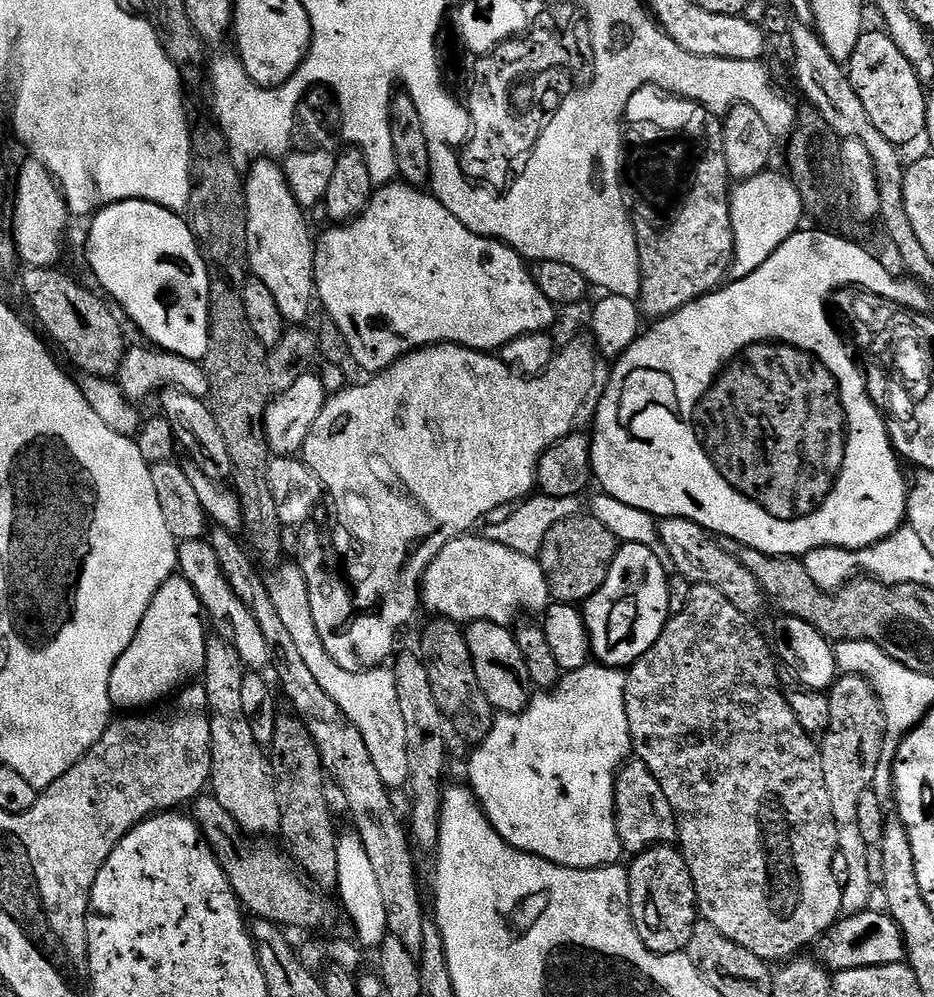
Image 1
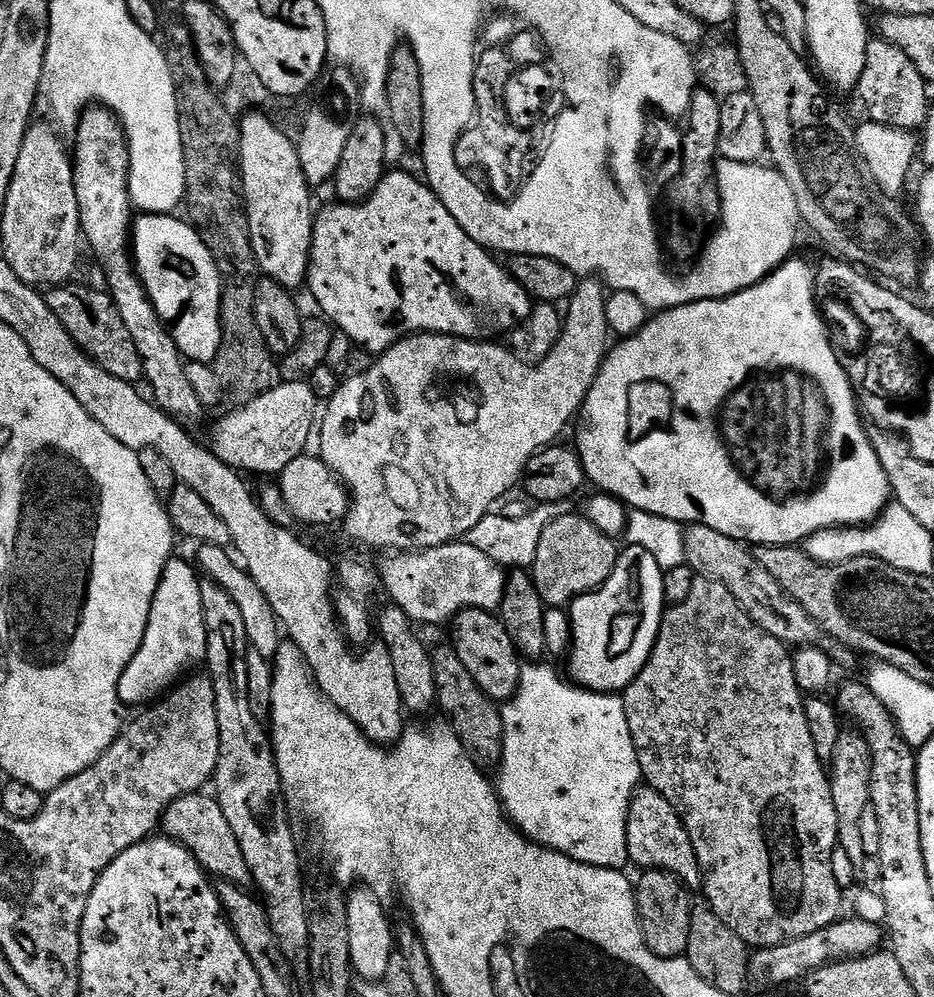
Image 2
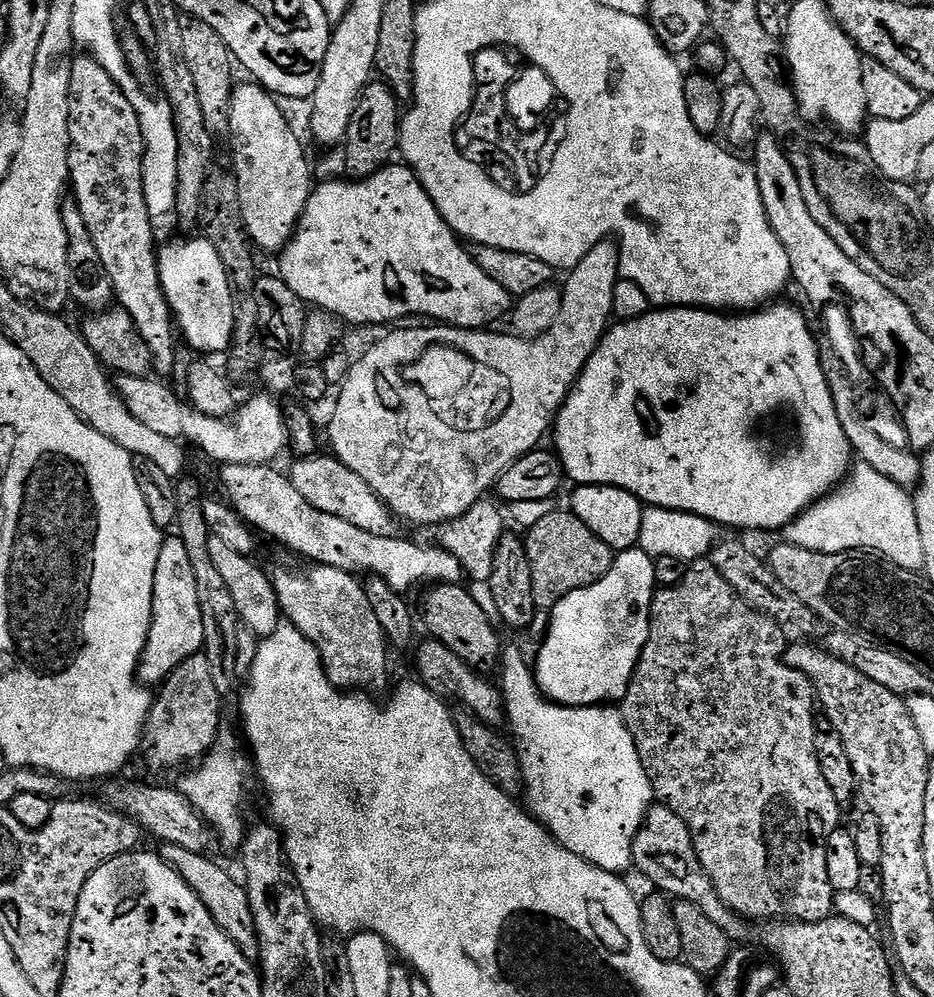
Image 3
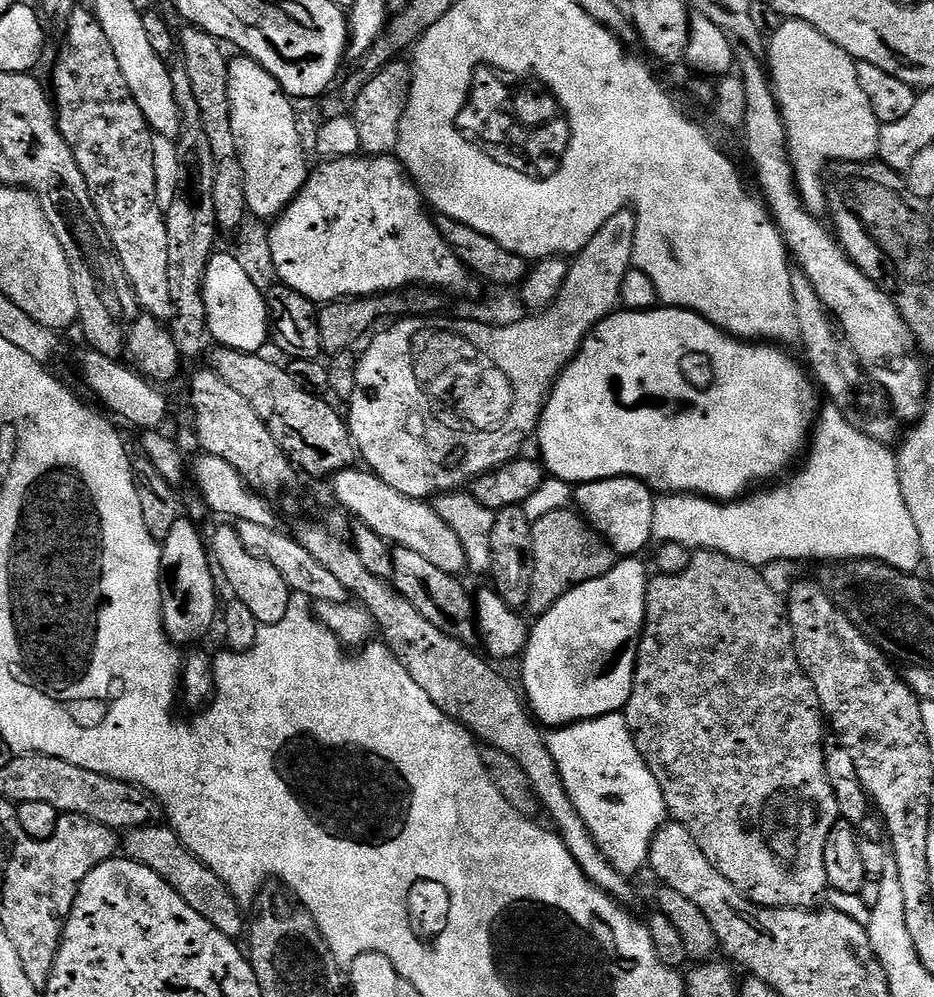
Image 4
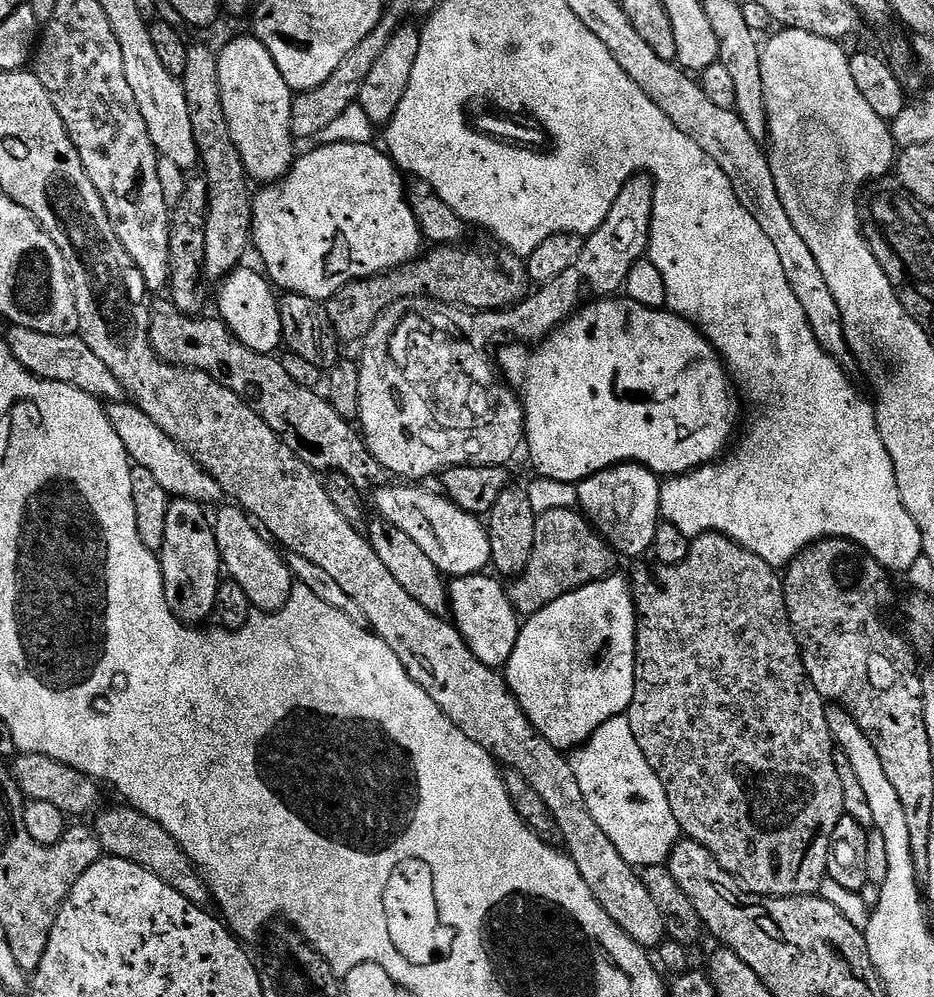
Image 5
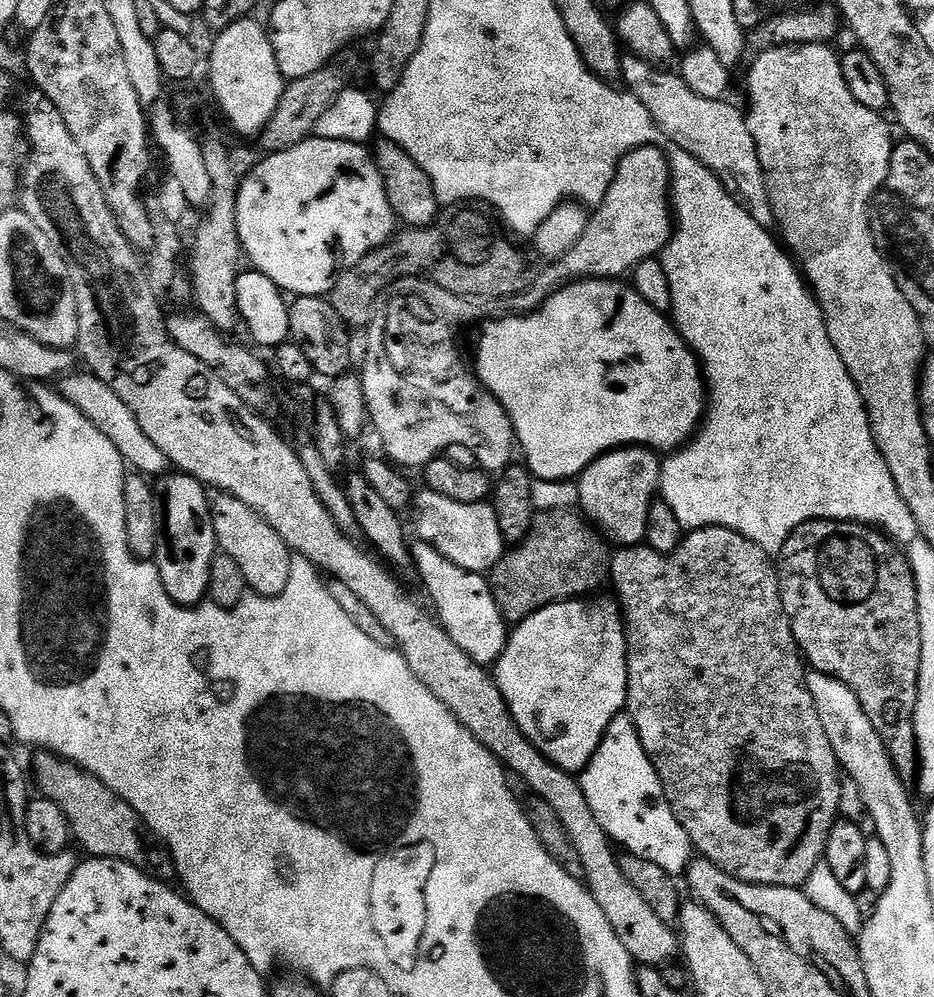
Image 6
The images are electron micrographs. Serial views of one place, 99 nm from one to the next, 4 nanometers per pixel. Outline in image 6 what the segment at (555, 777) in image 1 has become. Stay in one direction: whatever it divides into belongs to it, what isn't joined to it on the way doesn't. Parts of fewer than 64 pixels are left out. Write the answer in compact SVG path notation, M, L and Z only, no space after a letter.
M621 714L610 722L598 750L588 767L579 777L582 790L586 794L586 802L590 802L590 810L594 810L594 818L606 830L606 834L625 853L646 858L646 862L654 862L654 866L662 866L672 877L676 878L687 873L689 864L694 859L694 849L686 830L674 818L674 810L670 810L670 802L666 802L666 794L642 742L638 738L638 730L631 716Z

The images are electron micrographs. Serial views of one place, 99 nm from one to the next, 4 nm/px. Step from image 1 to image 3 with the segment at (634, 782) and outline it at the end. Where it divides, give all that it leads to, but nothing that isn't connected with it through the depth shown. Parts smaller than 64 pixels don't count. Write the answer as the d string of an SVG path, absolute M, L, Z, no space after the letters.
M653 806L648 809L648 816L644 825L638 830L632 847L632 863L635 871L640 871L650 883L653 889L667 894L676 900L694 902L706 918L711 918L717 926L728 935L729 941L744 942L748 936L749 925L744 917L739 916L731 908L722 902L718 890L714 888L714 882L706 874L698 854L694 850L694 842L690 838L690 830L674 810L663 806Z

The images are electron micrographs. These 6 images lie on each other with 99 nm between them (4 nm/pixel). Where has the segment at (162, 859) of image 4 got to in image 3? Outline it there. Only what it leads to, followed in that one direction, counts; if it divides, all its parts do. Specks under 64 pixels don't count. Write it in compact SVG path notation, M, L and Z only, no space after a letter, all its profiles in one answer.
M160 844L158 854L184 879L186 886L190 886L190 890L198 894L202 906L210 910L210 918L214 918L221 930L244 951L245 958L253 962L259 961L258 930L254 926L254 910L250 910L247 887L241 881L239 884L218 861L211 860L211 855L186 850L185 847L174 844Z

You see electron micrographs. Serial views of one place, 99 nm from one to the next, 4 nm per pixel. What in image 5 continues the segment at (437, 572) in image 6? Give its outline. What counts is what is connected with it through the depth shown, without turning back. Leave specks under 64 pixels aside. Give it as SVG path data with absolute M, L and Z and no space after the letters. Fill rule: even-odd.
M483 575L457 576L448 585L448 602L450 616L462 638L470 646L474 658L483 664L493 666L507 665L510 654L518 642L518 634L522 627L515 608L505 607L503 603L492 604L484 612L484 579ZM504 608L505 609L504 609ZM484 616L488 620L496 620L484 628ZM517 620L517 621L516 621ZM492 640L492 641L491 641Z

